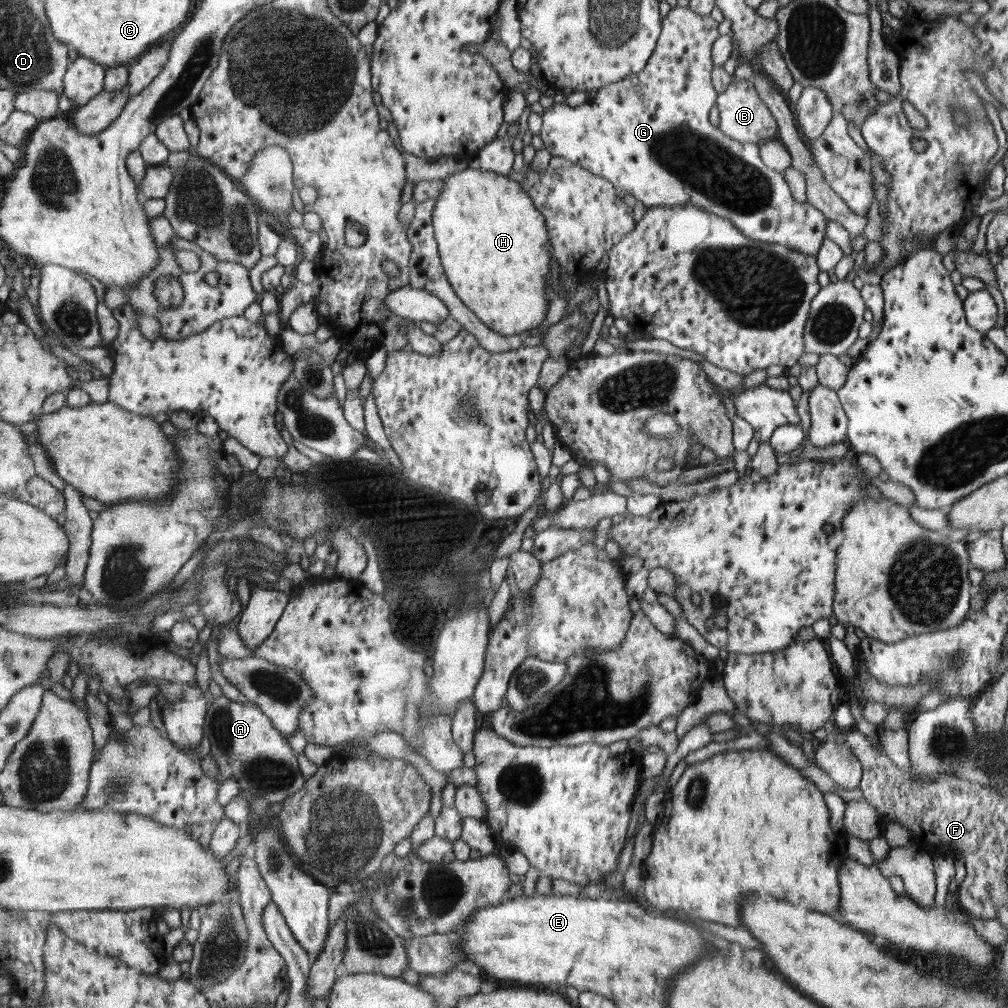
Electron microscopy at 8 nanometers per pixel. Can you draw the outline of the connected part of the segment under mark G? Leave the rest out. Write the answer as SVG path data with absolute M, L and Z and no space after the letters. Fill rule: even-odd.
M675 6L668 11L663 17L663 29L659 35L659 42L656 45L655 52L652 53L648 64L644 69L636 75L626 77L622 81L603 86L598 90L596 97L589 100L584 105L577 107L568 106L567 103L554 103L552 107L544 111L542 115L542 127L540 127L540 138L544 143L543 148L550 152L551 156L562 157L570 160L572 163L579 164L581 167L592 171L592 174L603 176L608 181L612 181L616 186L620 187L623 193L630 193L634 198L640 200L642 204L649 207L658 206L680 206L692 205L700 207L712 214L720 215L732 222L732 225L746 235L748 239L760 240L770 244L778 244L786 246L788 249L798 251L804 255L817 255L819 248L823 244L826 237L828 220L810 202L796 202L796 198L792 196L792 192L788 186L787 180L783 173L776 172L772 168L768 168L760 156L760 147L758 144L750 142L740 143L734 138L724 134L718 127L713 126L708 120L710 109L716 104L716 92L712 88L712 80L710 80L710 72L712 72L712 43L719 38L718 33L719 22L715 21L710 15L700 16L692 8L688 6Z

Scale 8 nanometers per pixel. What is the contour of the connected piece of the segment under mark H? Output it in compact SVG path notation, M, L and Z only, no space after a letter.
M469 166L462 171L446 176L443 182L443 190L437 197L437 203L434 204L434 210L432 210L433 231L435 232L441 266L454 293L468 309L472 310L484 322L484 326L488 326L490 330L494 330L494 332L498 332L502 336L514 336L514 334L519 335L522 332L529 331L534 333L536 330L538 332L540 322L544 322L546 312L549 312L548 308L546 308L548 306L546 278L550 274L550 260L552 260L552 254L548 254L548 246L550 246L551 240L551 238L548 238L550 232L546 232L544 215L542 215L542 212L536 206L532 206L530 195L524 192L524 188L520 184L516 184L516 181L508 178L508 175L496 174L496 172L490 172L490 170L480 170L480 168Z

